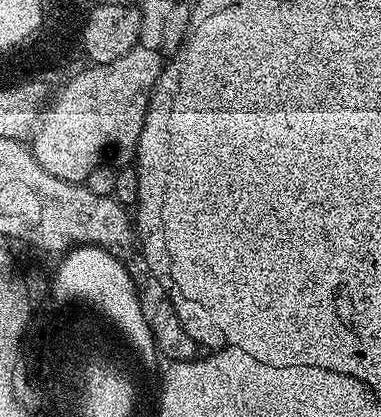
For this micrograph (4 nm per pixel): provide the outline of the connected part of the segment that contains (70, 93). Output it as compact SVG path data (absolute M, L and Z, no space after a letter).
M114 58L114 62L92 64L71 77L71 87L63 92L47 120L39 139L30 143L33 157L42 169L68 183L84 182L95 167L103 165L104 155L128 162L136 155L138 138L146 118L148 103L156 82L138 84L130 62Z

